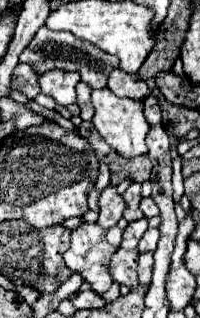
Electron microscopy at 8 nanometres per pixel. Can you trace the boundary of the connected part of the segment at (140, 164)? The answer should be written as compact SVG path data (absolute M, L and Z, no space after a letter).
M99 133L91 135L91 145L99 161L107 163L111 169L111 185L119 185L125 179L131 179L135 183L145 183L149 181L151 175L151 163L147 155L135 157L135 159L125 159L119 153L115 153L103 139L99 139Z

